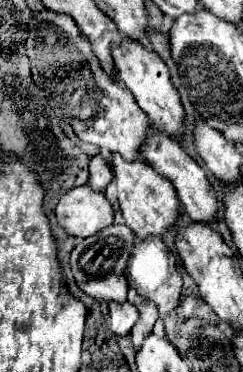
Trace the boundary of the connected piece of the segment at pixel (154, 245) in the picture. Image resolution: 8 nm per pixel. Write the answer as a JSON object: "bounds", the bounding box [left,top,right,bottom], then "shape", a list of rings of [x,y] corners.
{"bounds":[126,237,182,315],"shape":[[[148,237],[146,241],[136,241],[134,253],[128,261],[128,271],[126,279],[130,287],[134,287],[144,299],[150,299],[158,305],[160,315],[172,313],[178,303],[180,303],[180,293],[182,293],[182,277],[176,267],[176,257],[174,253],[164,245],[162,239],[158,237]]]}

